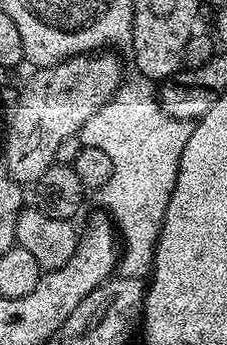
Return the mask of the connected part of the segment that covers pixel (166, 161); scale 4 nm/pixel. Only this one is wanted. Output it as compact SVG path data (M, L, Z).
M123 82L117 93L110 98L110 102L105 103L82 127L80 138L82 146L100 149L112 160L112 177L110 183L102 187L100 198L102 198L103 209L110 211L106 213L121 239L117 274L124 279L145 280L154 267L154 254L160 229L168 209L168 201L176 185L180 157L184 153L184 145L188 145L191 124L187 120L177 119L164 113L158 103L155 88L149 82L137 82Z

